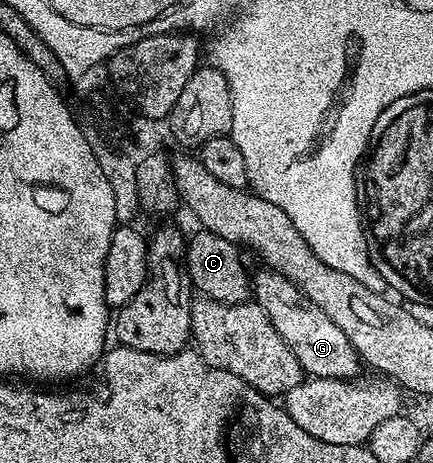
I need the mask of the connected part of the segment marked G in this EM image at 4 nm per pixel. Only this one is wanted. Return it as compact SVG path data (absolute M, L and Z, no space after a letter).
M257 268L257 272L253 271L250 276L254 303L262 306L266 318L270 318L274 330L290 347L304 373L312 378L357 379L361 375L362 361L346 334L342 334L342 330L338 330L338 326L334 326L334 322L330 322L330 318L326 318L326 314L322 314L322 310L294 286L294 282L272 268Z

